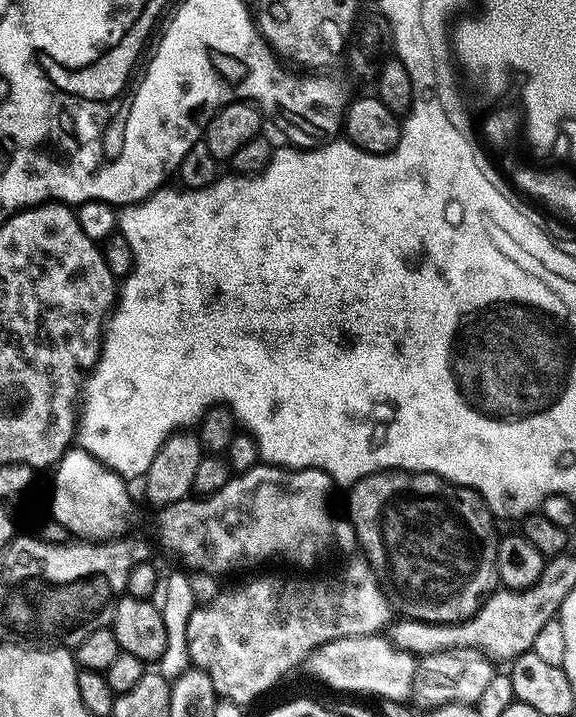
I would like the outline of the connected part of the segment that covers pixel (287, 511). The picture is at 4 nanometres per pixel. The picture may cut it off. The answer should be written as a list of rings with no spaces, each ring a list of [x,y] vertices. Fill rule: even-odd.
[[[255,466],[245,473],[240,475],[233,475],[232,479],[226,482],[224,491],[214,496],[205,496],[203,498],[189,498],[186,500],[179,500],[173,504],[165,504],[159,509],[160,521],[156,524],[156,536],[160,539],[160,544],[173,556],[176,560],[181,560],[185,564],[185,569],[192,572],[205,572],[217,578],[224,578],[227,572],[240,572],[243,568],[256,568],[259,564],[264,564],[267,560],[272,560],[275,556],[285,556],[292,564],[297,564],[300,568],[312,568],[332,547],[337,544],[344,552],[355,553],[358,545],[356,543],[356,532],[352,529],[352,525],[348,523],[347,519],[338,517],[332,513],[332,491],[334,485],[332,480],[325,472],[317,468],[273,468],[271,466]]]

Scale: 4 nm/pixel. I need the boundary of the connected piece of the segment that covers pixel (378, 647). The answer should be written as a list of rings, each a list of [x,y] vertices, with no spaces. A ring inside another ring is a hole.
[[[383,635],[351,636],[326,642],[308,655],[306,668],[324,684],[340,692],[369,692],[375,698],[388,697],[407,701],[412,691],[416,673],[417,657],[392,646],[392,641]]]

